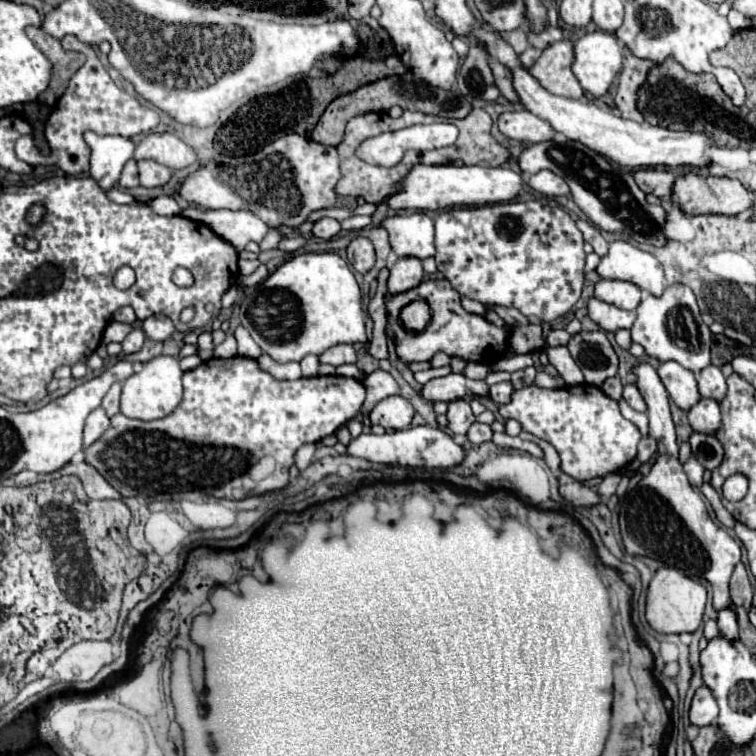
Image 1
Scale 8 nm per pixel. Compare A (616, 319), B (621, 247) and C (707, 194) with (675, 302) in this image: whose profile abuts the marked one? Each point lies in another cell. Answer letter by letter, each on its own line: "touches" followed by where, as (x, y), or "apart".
A: touches (634, 320)
B: touches (660, 294)
C: apart

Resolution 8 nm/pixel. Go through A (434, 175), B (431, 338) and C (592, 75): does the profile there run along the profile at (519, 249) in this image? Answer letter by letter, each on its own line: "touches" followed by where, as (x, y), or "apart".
A: touches (475, 205)
B: touches (451, 285)
C: apart

